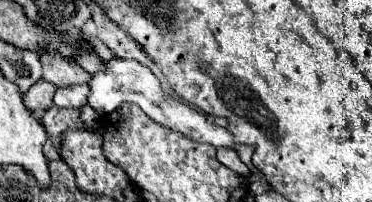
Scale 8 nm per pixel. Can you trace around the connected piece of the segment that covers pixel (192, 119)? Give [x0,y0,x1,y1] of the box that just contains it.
[88,59,234,147]

